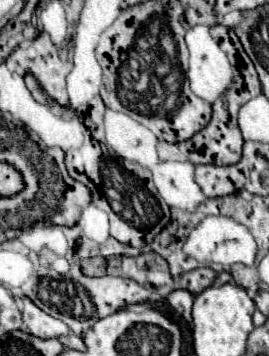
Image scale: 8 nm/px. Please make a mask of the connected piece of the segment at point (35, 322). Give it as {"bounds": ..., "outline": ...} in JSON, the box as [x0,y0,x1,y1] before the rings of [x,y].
{"bounds":[23,297,69,339],"outline":[[[23,297],[23,327],[35,335],[35,337],[41,337],[41,339],[49,339],[49,337],[61,337],[61,335],[67,335],[69,333],[69,327],[47,315],[45,311],[41,311],[31,299]]]}

